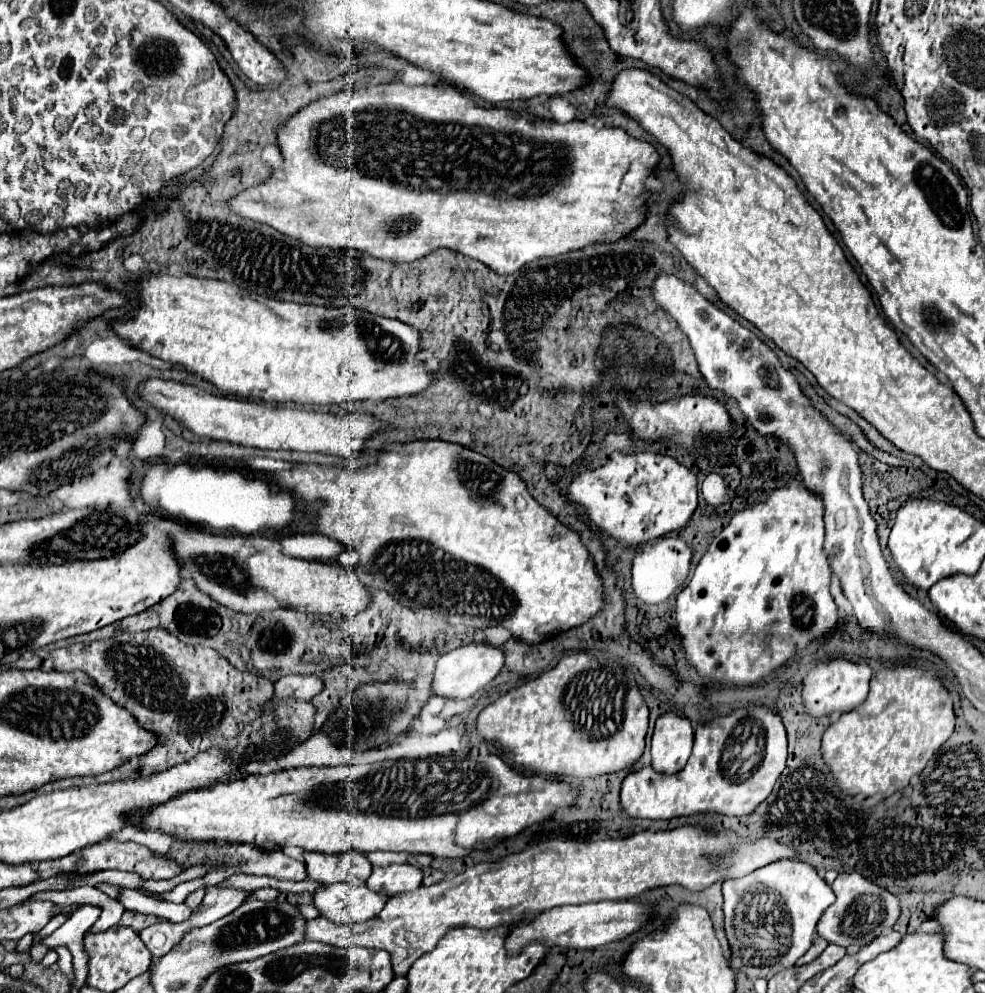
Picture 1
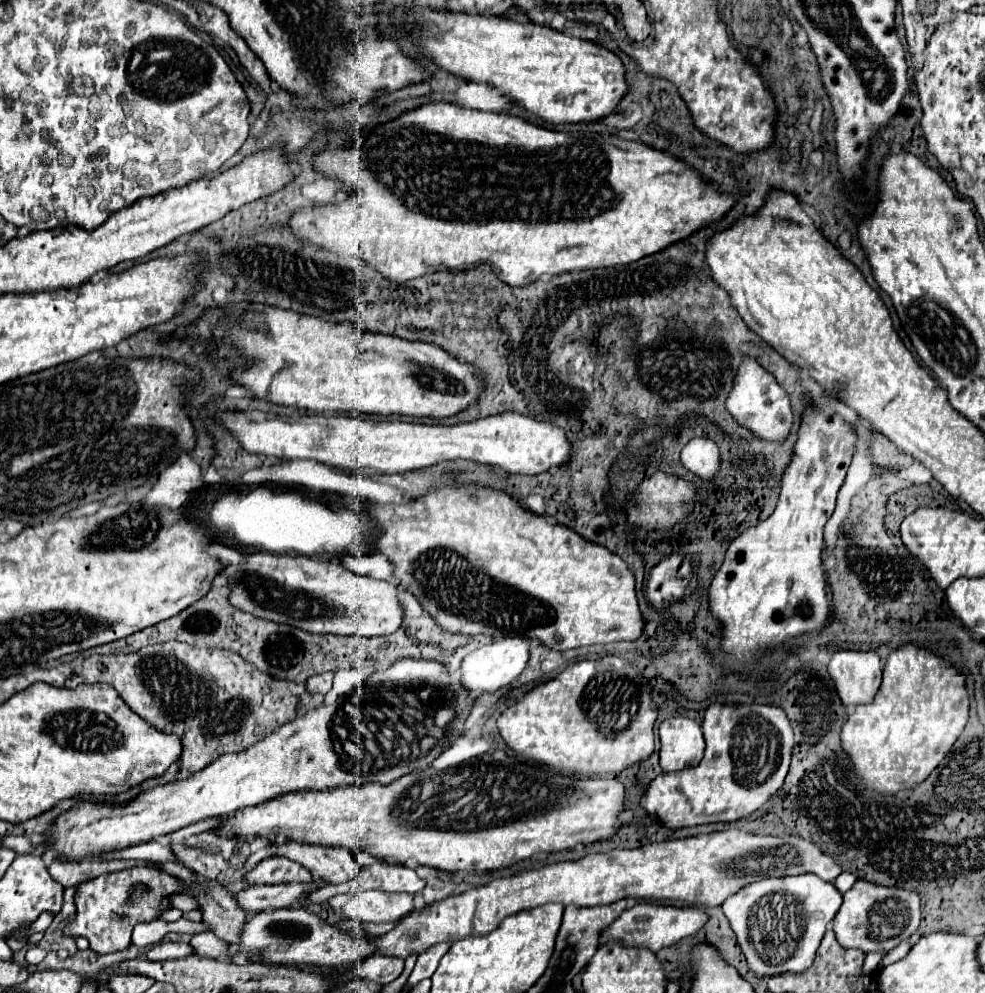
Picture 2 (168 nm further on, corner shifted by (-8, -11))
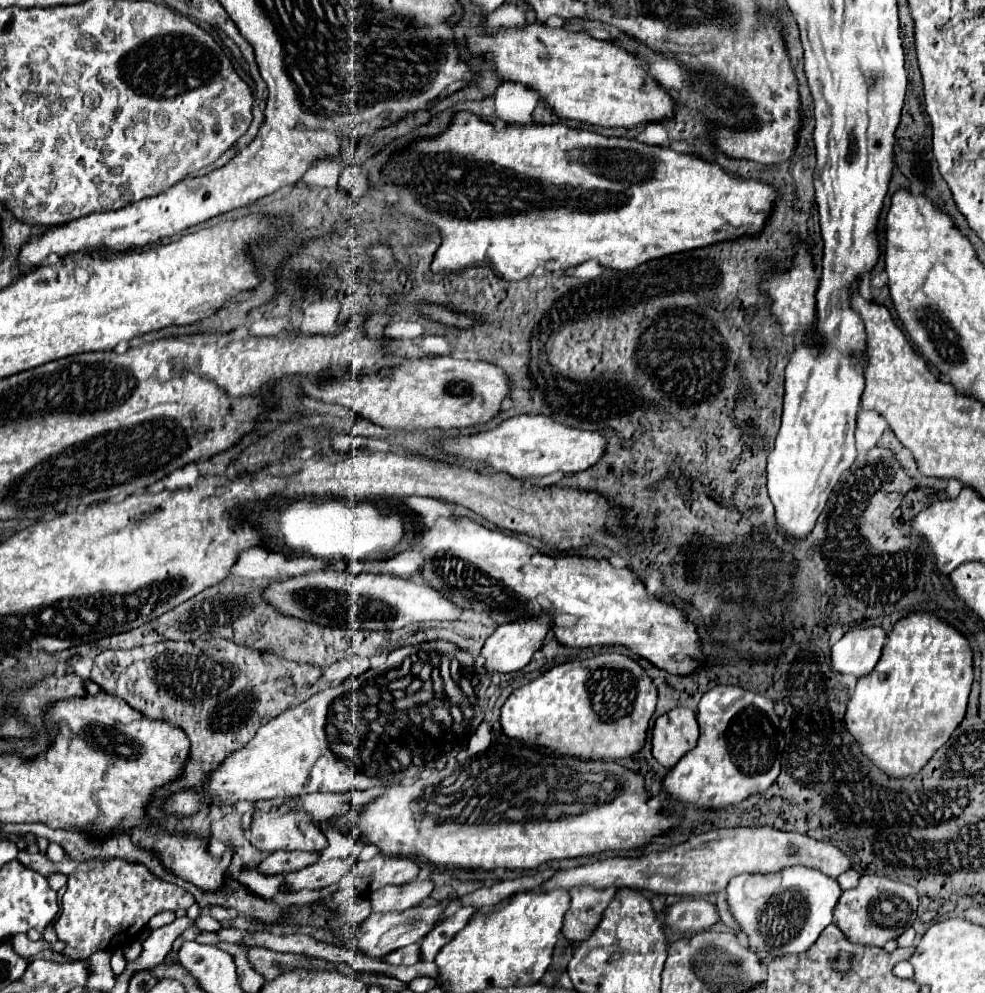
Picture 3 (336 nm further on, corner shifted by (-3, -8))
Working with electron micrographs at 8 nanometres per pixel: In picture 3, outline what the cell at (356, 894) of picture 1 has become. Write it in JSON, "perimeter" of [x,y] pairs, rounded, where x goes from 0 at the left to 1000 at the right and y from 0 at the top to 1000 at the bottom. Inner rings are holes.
{"perimeter":[[[423,886],[409,892],[389,892],[375,900],[379,918],[409,918],[429,908],[440,896],[438,886]]]}

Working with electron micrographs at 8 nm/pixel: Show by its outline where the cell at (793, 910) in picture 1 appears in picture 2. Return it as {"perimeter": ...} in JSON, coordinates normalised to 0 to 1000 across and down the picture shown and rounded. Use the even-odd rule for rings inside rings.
{"perimeter":[[[814,879],[808,883],[761,889],[741,901],[733,913],[759,966],[759,974],[772,984],[782,984],[798,978],[812,980],[824,972],[839,934],[851,919],[853,911],[855,899],[847,889],[835,887],[826,879]]]}

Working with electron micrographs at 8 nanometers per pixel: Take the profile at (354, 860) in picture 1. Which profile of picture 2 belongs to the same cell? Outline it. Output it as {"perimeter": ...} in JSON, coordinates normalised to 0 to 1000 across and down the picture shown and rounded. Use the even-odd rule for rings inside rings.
{"perimeter":[[[292,845],[288,849],[274,849],[262,859],[256,859],[249,868],[250,876],[257,876],[262,867],[274,861],[292,863],[309,871],[311,875],[315,875],[319,883],[325,883],[331,889],[349,889],[357,885],[365,875],[357,859],[349,853],[327,853],[327,851],[315,851],[315,849],[301,849]]]}

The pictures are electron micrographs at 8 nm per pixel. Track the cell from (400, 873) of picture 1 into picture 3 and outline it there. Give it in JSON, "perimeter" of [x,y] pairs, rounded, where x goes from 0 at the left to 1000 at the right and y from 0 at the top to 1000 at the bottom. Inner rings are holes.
{"perimeter":[[[387,860],[369,868],[369,866],[362,866],[360,872],[356,872],[356,876],[352,876],[352,880],[348,880],[348,884],[344,886],[344,894],[360,894],[369,900],[375,900],[391,890],[413,890],[413,888],[419,888],[425,880],[425,872],[419,868],[419,866],[413,866],[413,864],[395,864],[391,866]]]}

